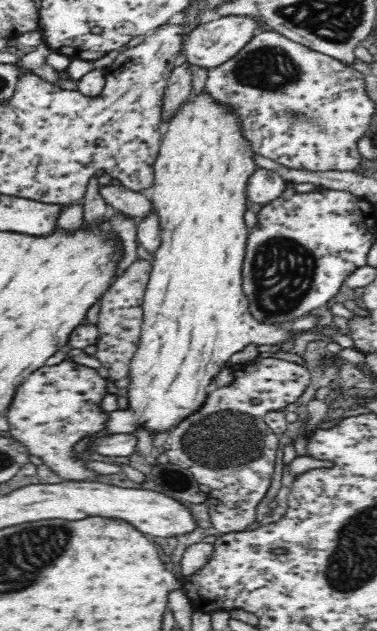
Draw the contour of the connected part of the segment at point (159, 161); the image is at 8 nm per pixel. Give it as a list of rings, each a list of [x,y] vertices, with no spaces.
[[[205,92],[196,101],[184,103],[164,127],[160,151],[154,163],[150,200],[159,220],[161,244],[153,253],[153,265],[141,305],[143,323],[139,347],[130,362],[130,382],[126,387],[128,403],[125,408],[107,415],[107,421],[99,431],[103,436],[133,434],[140,427],[146,429],[153,439],[163,432],[170,432],[202,408],[214,378],[230,364],[234,353],[247,345],[290,344],[303,332],[317,332],[343,348],[353,348],[351,336],[338,327],[291,331],[286,325],[267,325],[249,314],[249,302],[241,283],[241,267],[249,231],[243,218],[248,198],[245,183],[256,169],[251,155],[253,150],[239,130],[237,116],[227,112]]]

